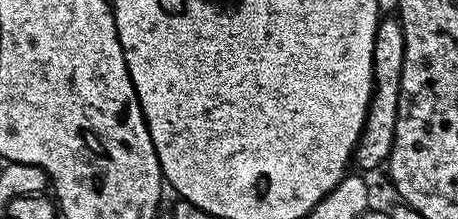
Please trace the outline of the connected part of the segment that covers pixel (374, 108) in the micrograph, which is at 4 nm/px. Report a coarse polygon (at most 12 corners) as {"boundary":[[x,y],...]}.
{"boundary":[[377,22],[372,100],[352,163],[369,173],[394,145],[406,37]]}

